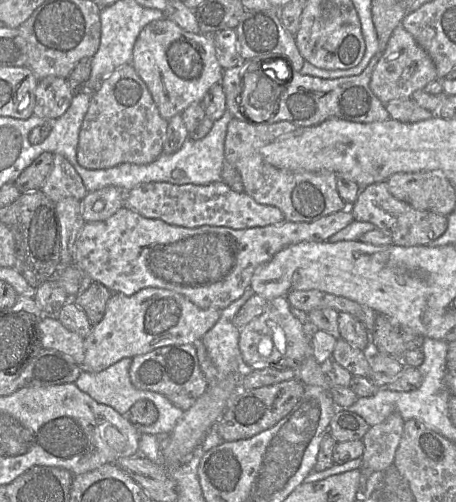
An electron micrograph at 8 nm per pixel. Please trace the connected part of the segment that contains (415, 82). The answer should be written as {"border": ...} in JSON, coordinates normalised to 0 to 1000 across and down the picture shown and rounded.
{"border":[[[875,50],[857,68],[844,100],[818,137],[811,177],[840,207],[866,197],[901,197],[910,181],[925,179],[958,155],[956,145],[943,112],[906,72]]]}

